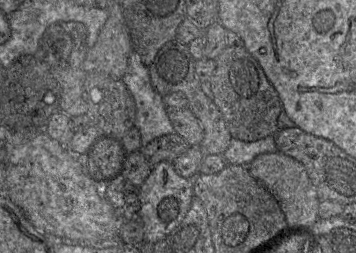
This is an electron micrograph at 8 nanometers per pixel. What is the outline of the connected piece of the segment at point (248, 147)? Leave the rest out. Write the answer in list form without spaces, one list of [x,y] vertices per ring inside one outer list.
[[[275,135],[253,142],[232,138],[223,156],[228,164],[248,166],[258,155],[276,151]]]

